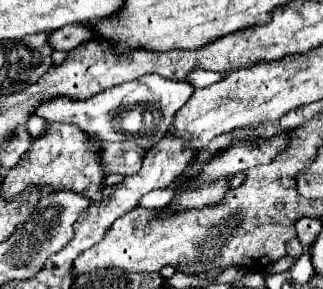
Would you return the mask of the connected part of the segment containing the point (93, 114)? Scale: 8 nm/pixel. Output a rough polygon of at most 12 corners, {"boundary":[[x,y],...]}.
{"boundary":[[157,73],[99,91],[57,97],[37,115],[73,123],[99,141],[121,141],[119,111],[133,103],[181,109],[185,81]]}

